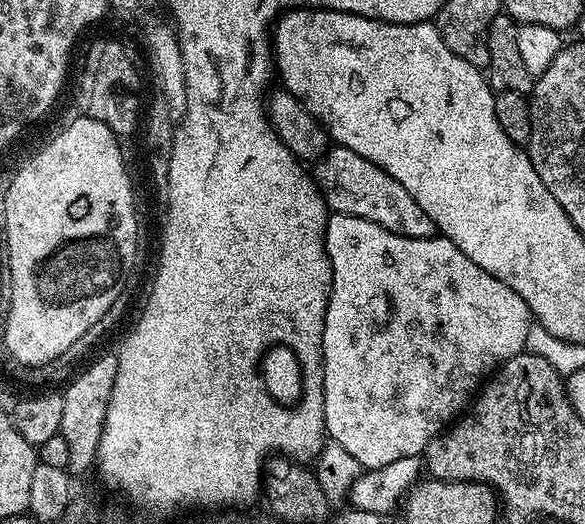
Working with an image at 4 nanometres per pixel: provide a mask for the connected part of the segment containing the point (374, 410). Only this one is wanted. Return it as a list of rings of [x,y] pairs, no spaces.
[[[331,212],[327,218],[325,246],[331,263],[331,293],[327,296],[325,326],[323,327],[323,405],[325,406],[326,435],[340,444],[353,458],[357,458],[360,469],[389,466],[397,458],[409,458],[426,453],[427,444],[444,431],[472,403],[481,385],[494,373],[499,365],[519,355],[527,347],[527,335],[533,323],[529,306],[521,302],[521,294],[509,290],[505,282],[497,282],[493,274],[485,274],[473,258],[465,258],[453,242],[438,234],[430,238],[409,238],[377,226],[365,218],[353,218],[349,214]]]

